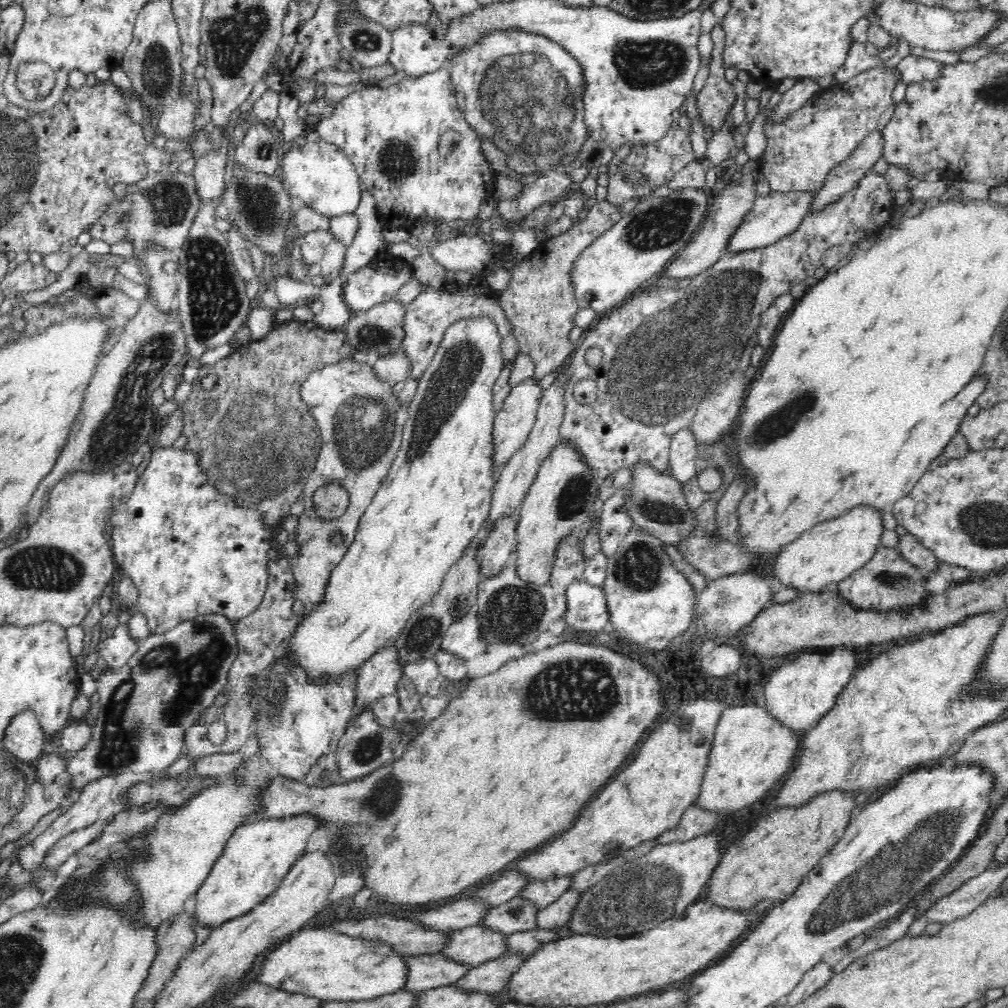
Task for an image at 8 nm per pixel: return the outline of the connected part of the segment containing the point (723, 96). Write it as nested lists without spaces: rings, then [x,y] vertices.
[[[716,24],[709,33],[713,42],[708,63],[710,74],[698,92],[696,116],[700,116],[700,122],[704,124],[703,130],[707,128],[716,134],[726,124],[726,116],[732,114],[732,106],[737,97],[733,84],[726,80],[723,54],[726,33],[720,24]]]

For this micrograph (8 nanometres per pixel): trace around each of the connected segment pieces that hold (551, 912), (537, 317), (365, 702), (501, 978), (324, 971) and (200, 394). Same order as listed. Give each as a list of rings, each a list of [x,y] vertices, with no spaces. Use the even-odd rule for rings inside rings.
[[[570,888],[560,899],[549,906],[542,908],[538,916],[538,927],[543,930],[558,929],[570,924],[579,903],[585,896],[585,890]]]
[[[597,201],[582,222],[576,222],[566,232],[539,244],[511,272],[508,288],[500,294],[499,299],[508,319],[512,321],[519,351],[530,355],[534,361],[534,381],[539,382],[554,370],[560,371],[567,364],[575,344],[568,337],[574,327],[571,316],[578,310],[571,293],[573,288],[569,270],[572,261],[583,248],[605,230],[612,228],[620,218],[622,213],[618,207],[608,201]]]
[[[394,644],[386,646],[358,669],[353,690],[353,705],[356,710],[361,713],[368,711],[380,698],[397,692],[397,683],[402,677],[402,666],[397,664],[396,651],[398,650]]]
[[[508,953],[505,957],[474,967],[466,977],[458,980],[456,985],[468,991],[506,991],[512,978],[522,971],[530,958],[531,956],[522,953]]]
[[[309,928],[298,931],[287,941],[274,948],[263,959],[262,970],[253,982],[268,983],[274,987],[306,995],[314,995],[326,1001],[360,1001],[394,994],[406,988],[409,975],[409,962],[406,954],[396,951],[392,944],[384,940],[353,938],[348,934],[329,929]]]
[[[292,318],[274,325],[262,340],[250,340],[235,348],[226,358],[206,366],[194,378],[192,392],[181,405],[184,413],[182,435],[186,436],[183,450],[198,457],[199,469],[206,475],[206,485],[233,498],[240,508],[258,512],[264,524],[272,526],[284,514],[290,514],[290,506],[302,496],[306,480],[314,469],[322,446],[322,435],[318,437],[314,432],[318,427],[316,420],[312,418],[309,406],[304,408],[298,398],[300,385],[313,370],[349,359],[353,352],[354,348],[348,342],[344,328],[331,331],[320,327],[314,320],[298,321]],[[209,374],[218,376],[215,386],[212,389],[200,388],[201,379]],[[286,406],[298,406],[301,413],[297,407],[291,407],[293,409],[287,411],[289,422],[286,422],[282,416],[282,412],[286,412]]]

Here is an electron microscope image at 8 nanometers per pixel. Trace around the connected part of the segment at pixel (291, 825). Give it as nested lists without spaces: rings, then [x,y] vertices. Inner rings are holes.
[[[307,814],[292,818],[259,819],[240,826],[198,889],[191,916],[194,929],[198,930],[200,926],[206,930],[218,929],[262,904],[277,889],[292,863],[304,854],[307,841],[317,828],[318,821]]]

